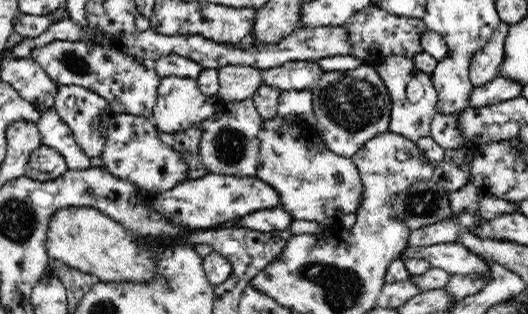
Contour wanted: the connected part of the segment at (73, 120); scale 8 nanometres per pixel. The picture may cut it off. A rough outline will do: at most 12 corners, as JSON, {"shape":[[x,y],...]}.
{"shape":[[59,85],[52,108],[89,158],[101,155],[116,114],[79,85]]}

